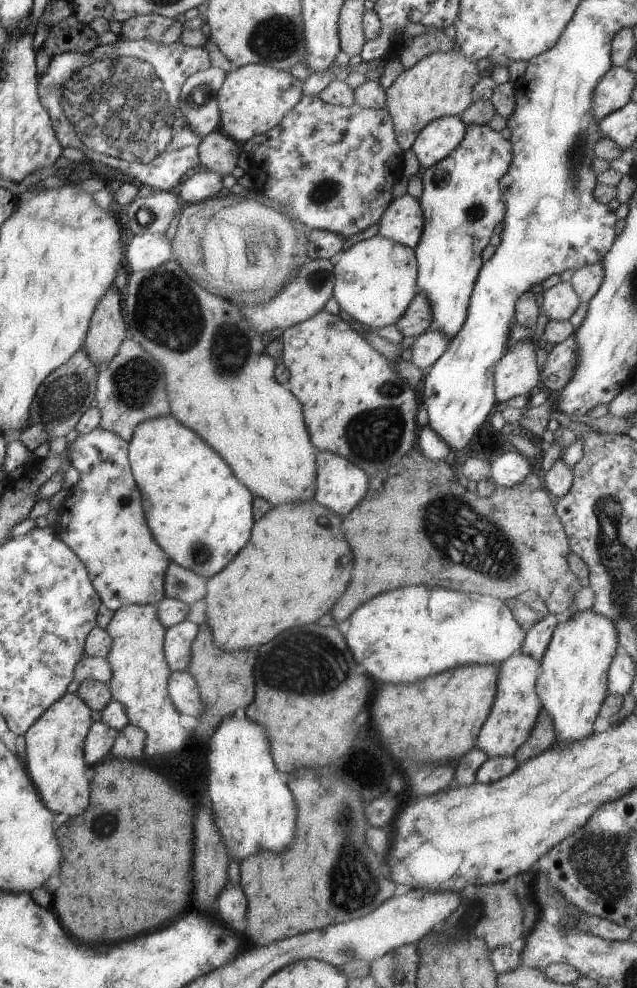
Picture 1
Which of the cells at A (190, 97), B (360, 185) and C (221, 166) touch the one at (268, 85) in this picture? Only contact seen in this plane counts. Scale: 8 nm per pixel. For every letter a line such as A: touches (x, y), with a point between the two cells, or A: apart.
A: touches (217, 100)
B: touches (277, 123)
C: touches (226, 135)

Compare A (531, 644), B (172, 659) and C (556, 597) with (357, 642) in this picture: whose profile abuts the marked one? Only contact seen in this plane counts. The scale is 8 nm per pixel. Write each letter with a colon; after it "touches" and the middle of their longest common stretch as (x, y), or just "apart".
A: touches (522, 641)
B: apart
C: touches (427, 585)

